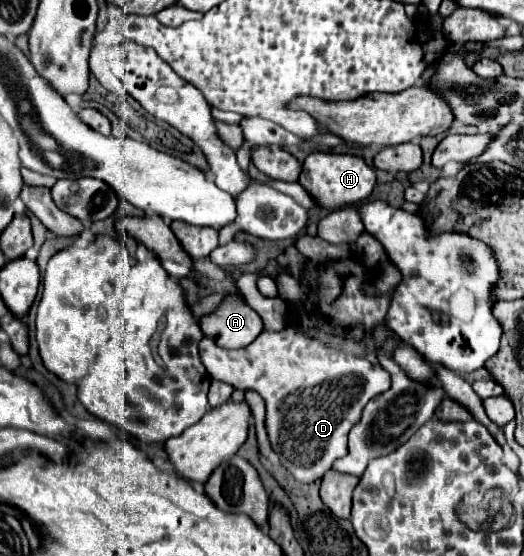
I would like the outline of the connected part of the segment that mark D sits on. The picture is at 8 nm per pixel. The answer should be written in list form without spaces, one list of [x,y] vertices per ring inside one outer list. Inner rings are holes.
[[[282,329],[278,333],[274,331],[262,331],[256,341],[252,341],[248,347],[238,351],[222,349],[214,343],[214,339],[204,337],[200,343],[200,355],[202,363],[208,369],[212,379],[226,381],[238,389],[254,389],[258,391],[266,401],[266,431],[270,437],[272,449],[280,455],[280,463],[292,473],[294,479],[302,483],[314,483],[324,477],[328,469],[332,469],[332,463],[338,457],[346,455],[346,443],[348,433],[352,431],[352,425],[360,421],[364,405],[376,397],[378,393],[386,391],[390,387],[390,375],[380,367],[372,365],[366,359],[352,357],[350,353],[340,353],[336,349],[326,349],[312,337],[290,329]]]

